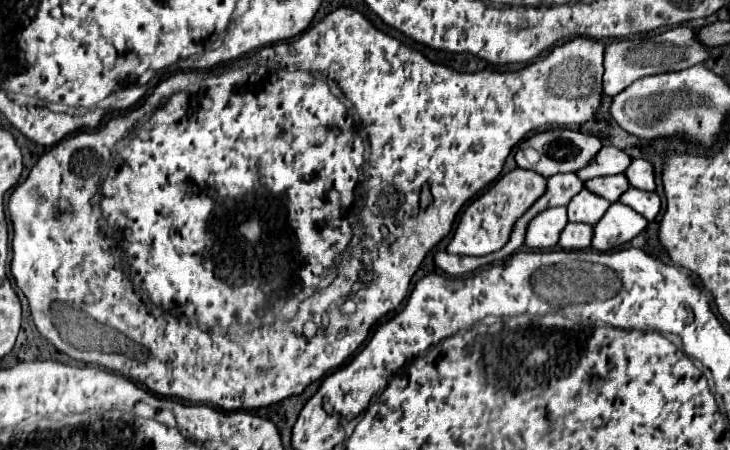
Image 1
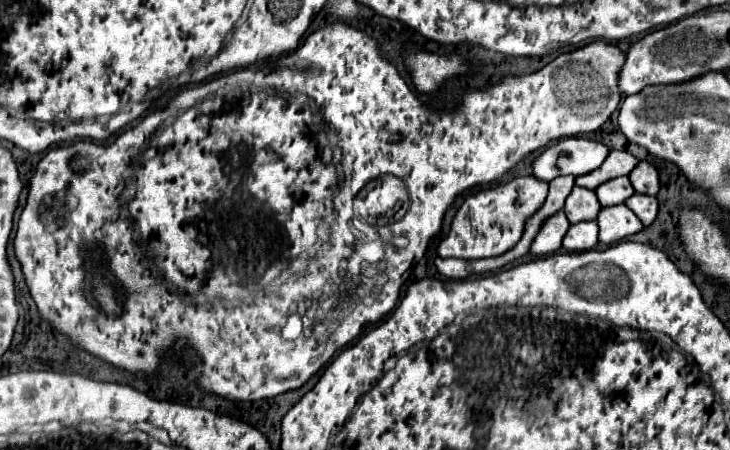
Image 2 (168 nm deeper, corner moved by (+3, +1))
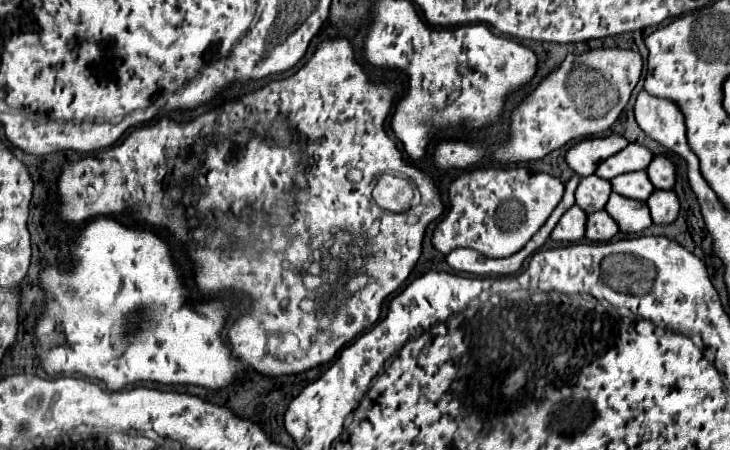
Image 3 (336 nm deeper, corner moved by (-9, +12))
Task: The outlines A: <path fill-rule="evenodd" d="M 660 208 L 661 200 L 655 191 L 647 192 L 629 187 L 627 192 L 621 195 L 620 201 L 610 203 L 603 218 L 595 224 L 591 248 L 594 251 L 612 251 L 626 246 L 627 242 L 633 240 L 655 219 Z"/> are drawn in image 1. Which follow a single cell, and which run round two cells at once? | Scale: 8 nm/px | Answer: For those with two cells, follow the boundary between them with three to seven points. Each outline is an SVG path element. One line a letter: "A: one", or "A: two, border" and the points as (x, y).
A: two, border (620, 202), (631, 207), (649, 221)

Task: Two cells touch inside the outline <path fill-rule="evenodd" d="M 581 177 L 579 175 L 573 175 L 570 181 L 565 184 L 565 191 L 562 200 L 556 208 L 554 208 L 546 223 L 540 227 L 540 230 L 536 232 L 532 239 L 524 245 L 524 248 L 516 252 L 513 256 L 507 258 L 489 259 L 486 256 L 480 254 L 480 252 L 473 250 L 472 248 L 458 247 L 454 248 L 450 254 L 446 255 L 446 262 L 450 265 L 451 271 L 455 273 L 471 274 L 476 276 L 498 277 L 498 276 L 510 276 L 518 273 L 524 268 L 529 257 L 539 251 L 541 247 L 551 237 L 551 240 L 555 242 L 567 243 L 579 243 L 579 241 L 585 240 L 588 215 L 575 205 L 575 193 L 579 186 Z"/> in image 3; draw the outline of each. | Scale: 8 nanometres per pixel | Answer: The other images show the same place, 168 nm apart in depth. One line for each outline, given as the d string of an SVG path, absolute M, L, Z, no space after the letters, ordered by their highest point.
M573 175L572 178L570 178L570 181L565 184L565 191L562 200L560 200L558 206L554 208L552 214L550 214L550 217L548 217L548 220L546 220L546 223L543 224L542 227L540 227L540 230L538 230L538 232L532 236L532 239L524 245L524 248L516 252L516 254L513 256L508 256L507 258L489 259L488 257L481 255L480 252L473 250L472 248L454 248L450 254L445 256L446 262L450 265L451 271L455 273L464 273L466 275L476 275L479 277L503 277L518 273L521 269L524 268L526 262L528 262L529 257L534 255L536 251L539 251L539 249L541 249L545 242L547 242L547 240L551 237L551 232L554 230L555 226L558 225L560 217L562 217L562 215L567 212L571 206L575 205L575 193L579 186L580 179L581 177L579 175Z
M578 205L571 206L552 230L551 240L564 244L585 240L587 221L588 215Z

